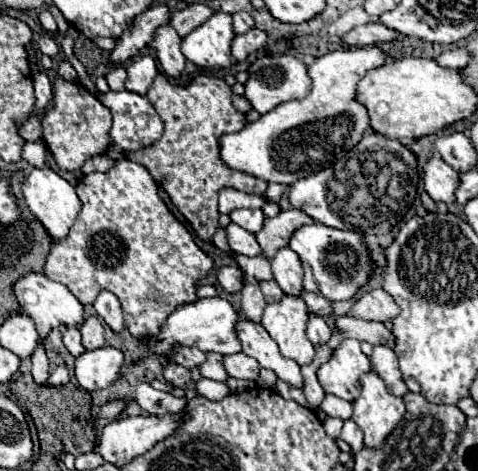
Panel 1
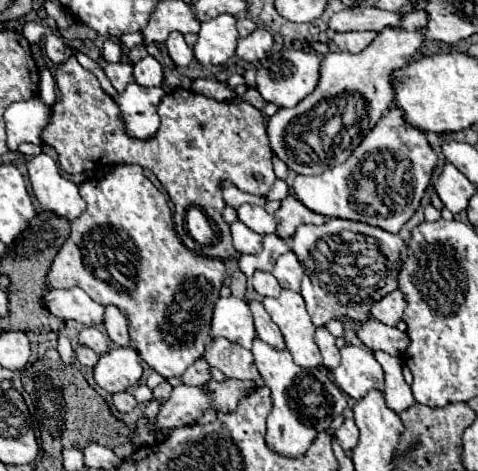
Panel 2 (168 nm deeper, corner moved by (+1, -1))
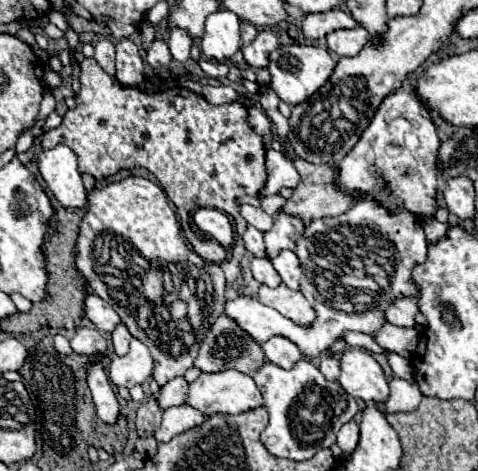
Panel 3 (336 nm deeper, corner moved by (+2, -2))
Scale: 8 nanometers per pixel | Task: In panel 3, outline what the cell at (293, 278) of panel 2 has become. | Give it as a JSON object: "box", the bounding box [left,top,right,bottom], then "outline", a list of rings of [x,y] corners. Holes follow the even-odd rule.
{"box":[271,251,303,289],"outline":[[[281,251],[271,263],[289,289],[299,289],[299,279],[303,277],[303,271],[301,271],[301,263],[293,251]]]}

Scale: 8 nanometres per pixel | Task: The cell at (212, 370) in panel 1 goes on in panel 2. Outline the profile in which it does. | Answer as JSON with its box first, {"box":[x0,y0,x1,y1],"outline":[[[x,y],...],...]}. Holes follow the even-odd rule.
{"box":[182,358,210,386],"outline":[[[204,358],[196,360],[192,366],[188,366],[188,370],[182,374],[182,384],[188,386],[200,386],[206,380],[210,380],[210,372],[208,372],[208,362]]]}

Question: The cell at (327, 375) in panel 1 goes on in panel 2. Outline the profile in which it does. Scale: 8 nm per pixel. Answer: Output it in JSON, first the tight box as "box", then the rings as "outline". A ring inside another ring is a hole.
{"box":[332,344,384,400],"outline":[[[346,344],[340,348],[342,364],[332,370],[334,382],[342,392],[360,400],[368,390],[384,390],[384,374],[374,354],[366,348]]]}

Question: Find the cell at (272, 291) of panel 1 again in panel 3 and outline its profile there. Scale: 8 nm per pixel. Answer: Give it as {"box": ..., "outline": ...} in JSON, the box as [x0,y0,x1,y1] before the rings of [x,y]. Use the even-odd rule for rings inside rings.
{"box":[251,259,281,287],"outline":[[[253,259],[253,261],[251,261],[251,273],[253,273],[253,277],[255,277],[259,283],[263,283],[263,285],[267,285],[267,287],[277,287],[277,285],[281,285],[281,277],[279,277],[279,273],[273,269],[273,265],[271,265],[269,259]]]}

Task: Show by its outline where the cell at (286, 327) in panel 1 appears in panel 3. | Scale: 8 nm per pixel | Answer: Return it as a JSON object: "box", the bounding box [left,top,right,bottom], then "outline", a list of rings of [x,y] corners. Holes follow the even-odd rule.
{"box":[259,283,315,325],"outline":[[[283,283],[275,289],[261,285],[259,301],[263,305],[277,309],[283,317],[291,319],[297,325],[311,325],[315,321],[315,309],[309,305],[309,301],[303,297],[303,293],[291,291]]]}

